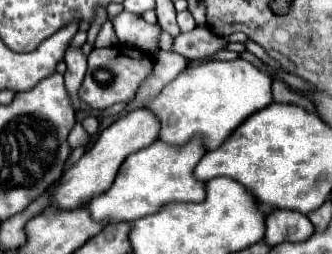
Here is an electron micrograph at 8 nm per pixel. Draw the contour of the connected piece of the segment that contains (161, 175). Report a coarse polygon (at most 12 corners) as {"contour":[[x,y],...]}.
{"contour":[[155,141],[121,163],[85,209],[133,223],[171,201],[199,203],[205,149]]}

